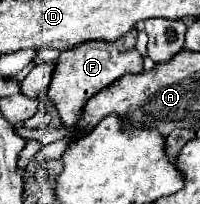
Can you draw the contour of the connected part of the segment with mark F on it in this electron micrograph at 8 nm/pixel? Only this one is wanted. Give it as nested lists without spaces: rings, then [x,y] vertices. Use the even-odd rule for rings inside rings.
[[[134,28],[130,30],[130,34],[124,34],[124,38],[118,38],[118,42],[84,42],[60,54],[54,78],[48,89],[48,98],[58,108],[62,124],[66,128],[72,128],[82,118],[82,110],[86,102],[102,88],[108,88],[124,74],[138,74],[144,70],[142,56],[134,50],[136,34],[138,32]]]

